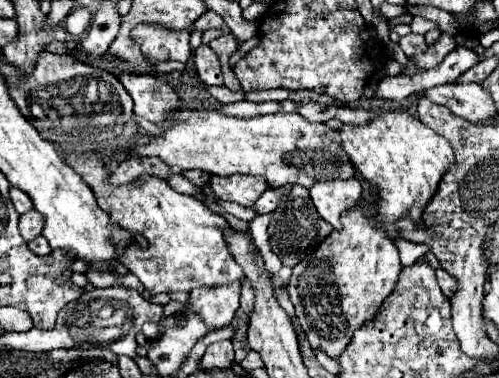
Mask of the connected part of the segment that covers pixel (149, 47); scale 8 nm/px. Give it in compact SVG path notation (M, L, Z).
M137 26L133 28L133 40L141 44L143 54L151 64L161 60L179 60L189 62L191 46L189 32L185 30L165 30L159 26Z

